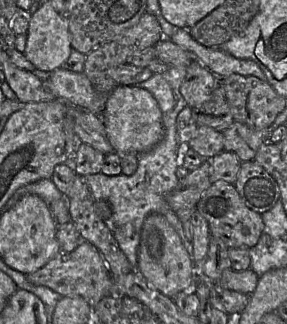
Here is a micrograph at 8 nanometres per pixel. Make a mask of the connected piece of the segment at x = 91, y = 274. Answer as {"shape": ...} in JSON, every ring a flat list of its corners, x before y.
{"shape":[[85,241,72,252,61,251,45,266,26,275,30,283,45,286,62,297,81,297,94,308,99,301,113,291,114,278,100,251]]}

